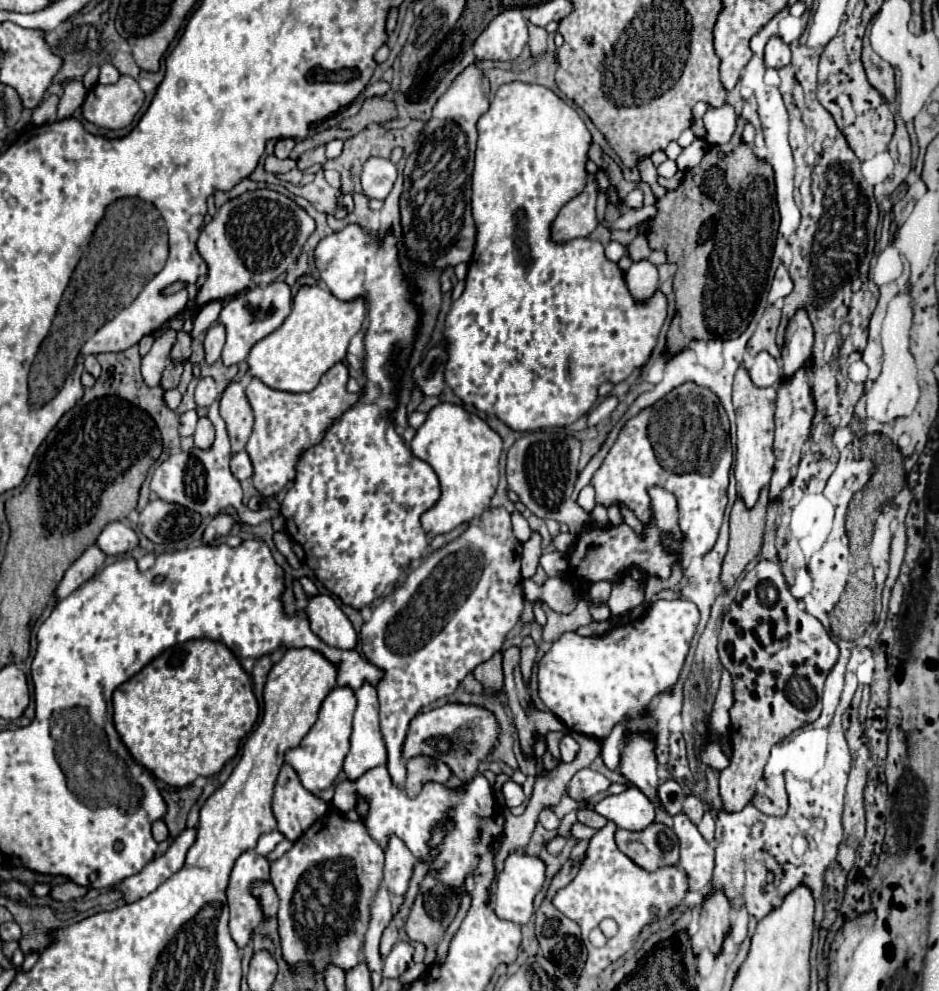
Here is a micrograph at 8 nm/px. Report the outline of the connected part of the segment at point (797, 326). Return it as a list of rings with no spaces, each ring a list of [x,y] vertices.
[[[800,308],[790,318],[790,324],[786,328],[786,344],[782,348],[782,376],[784,378],[788,378],[800,366],[810,362],[812,344],[814,344],[814,330],[808,318],[808,310]]]

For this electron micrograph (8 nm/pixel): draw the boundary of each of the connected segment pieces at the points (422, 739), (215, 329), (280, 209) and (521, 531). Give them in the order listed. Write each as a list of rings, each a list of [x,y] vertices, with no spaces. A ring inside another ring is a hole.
[[[444,704],[430,712],[418,714],[410,722],[410,730],[404,742],[404,758],[414,756],[430,756],[442,760],[450,766],[452,774],[460,780],[460,784],[468,784],[478,774],[478,766],[490,758],[494,748],[498,746],[500,724],[496,716],[476,704]]]
[[[214,324],[208,330],[206,340],[204,340],[204,354],[206,354],[206,364],[208,366],[212,366],[220,360],[222,348],[224,348],[224,328],[220,324]]]
[[[268,188],[244,192],[242,196],[224,202],[216,216],[202,228],[198,238],[198,252],[208,264],[206,282],[200,286],[196,298],[188,300],[188,306],[184,306],[180,314],[176,314],[176,318],[168,318],[168,322],[164,322],[164,326],[160,326],[152,336],[158,338],[168,330],[182,330],[194,310],[212,300],[224,300],[242,290],[274,282],[290,264],[296,262],[302,246],[314,230],[316,222],[304,208],[300,208],[292,198]]]
[[[514,512],[514,514],[512,514],[512,526],[514,526],[514,536],[516,536],[522,544],[530,540],[532,530],[530,530],[526,518],[524,518],[520,512]]]

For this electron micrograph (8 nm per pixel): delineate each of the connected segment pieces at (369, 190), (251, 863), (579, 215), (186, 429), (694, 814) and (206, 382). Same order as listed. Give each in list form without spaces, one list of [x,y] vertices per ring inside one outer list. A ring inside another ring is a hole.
[[[370,158],[362,170],[362,190],[368,198],[384,200],[396,182],[396,164],[388,158]]]
[[[254,850],[244,852],[236,860],[228,883],[228,906],[230,906],[230,934],[234,942],[244,948],[250,942],[252,930],[262,922],[258,900],[250,894],[254,880],[268,880],[268,860]]]
[[[598,168],[594,174],[588,174],[586,188],[558,212],[552,224],[552,238],[556,242],[568,242],[574,238],[590,236],[594,232],[598,192],[604,192],[610,204],[614,204],[618,210],[624,210],[626,204],[620,200],[616,188],[610,184],[608,172],[604,168]]]
[[[188,410],[180,416],[180,436],[192,436],[196,430],[196,422],[198,422],[198,414],[196,410]]]
[[[690,794],[690,796],[686,796],[686,800],[684,800],[684,808],[682,808],[682,812],[684,812],[694,824],[698,824],[698,822],[702,820],[702,814],[704,814],[704,804],[700,802],[698,796]]]
[[[208,376],[208,378],[200,378],[198,386],[196,386],[196,404],[202,408],[208,408],[216,398],[220,396],[216,382]]]

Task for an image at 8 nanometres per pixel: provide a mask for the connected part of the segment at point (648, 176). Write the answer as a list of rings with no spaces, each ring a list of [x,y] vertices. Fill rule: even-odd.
[[[640,158],[640,162],[636,164],[636,168],[638,168],[640,176],[642,176],[642,182],[648,182],[648,184],[652,186],[654,194],[662,196],[664,190],[656,184],[656,176],[658,176],[658,172],[656,172],[656,166],[652,164],[652,160],[650,160],[650,158]]]

